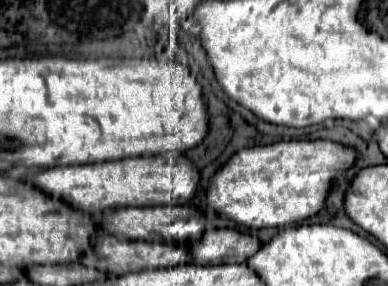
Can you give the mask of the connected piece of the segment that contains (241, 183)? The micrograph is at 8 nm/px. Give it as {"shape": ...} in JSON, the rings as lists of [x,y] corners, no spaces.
{"shape":[[[290,139],[238,151],[212,179],[208,205],[228,219],[250,229],[288,227],[318,215],[344,171],[352,169],[358,151],[334,141]]]}

